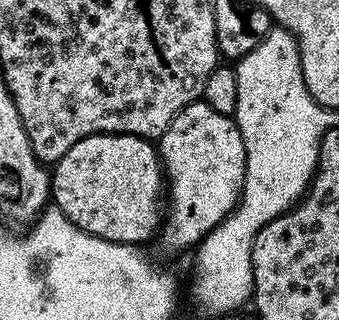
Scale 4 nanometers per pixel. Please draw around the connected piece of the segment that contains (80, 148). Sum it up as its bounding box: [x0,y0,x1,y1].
[50,134,166,246]

